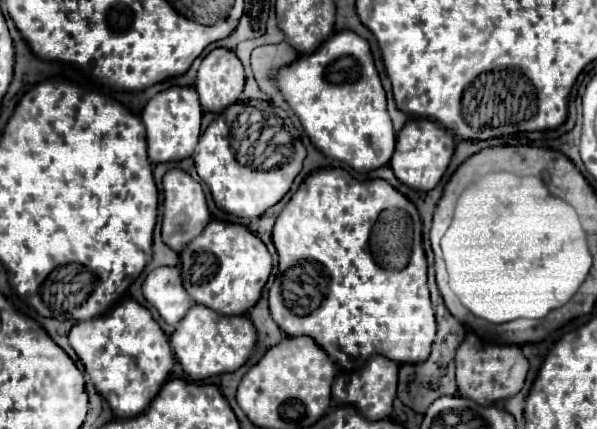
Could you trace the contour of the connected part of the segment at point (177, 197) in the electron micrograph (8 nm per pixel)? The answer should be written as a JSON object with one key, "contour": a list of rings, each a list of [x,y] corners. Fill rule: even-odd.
{"contour":[[[170,169],[164,175],[164,219],[162,219],[162,241],[176,253],[180,253],[194,237],[202,233],[202,229],[210,221],[210,211],[206,205],[206,197],[202,185],[194,181],[182,169]]]}

